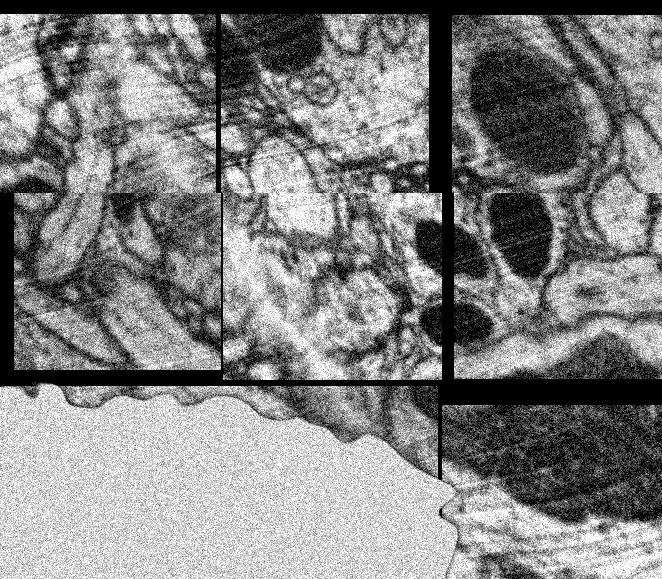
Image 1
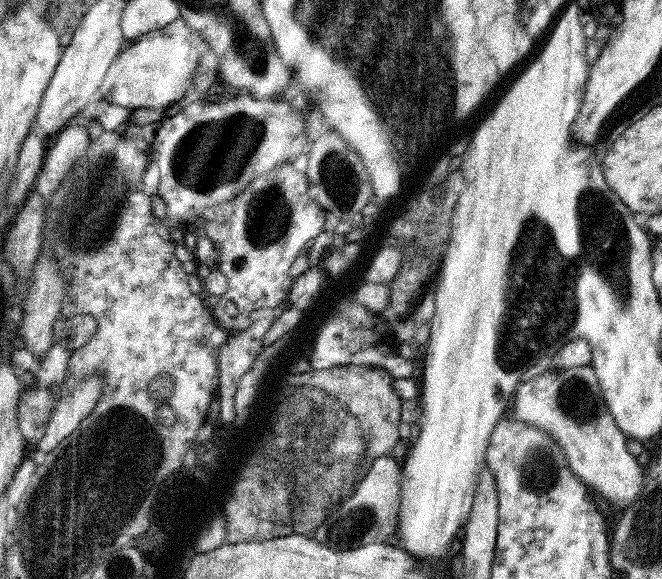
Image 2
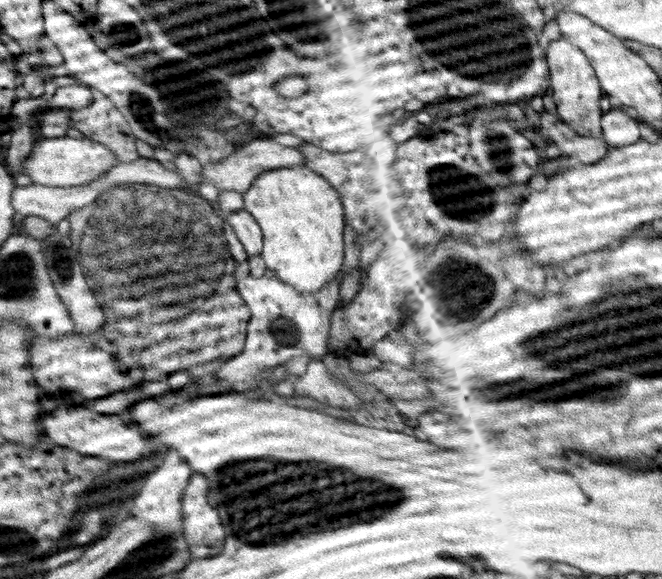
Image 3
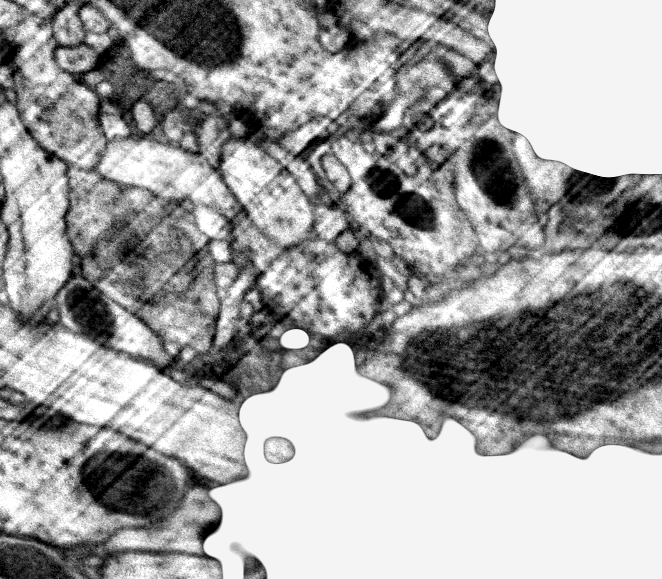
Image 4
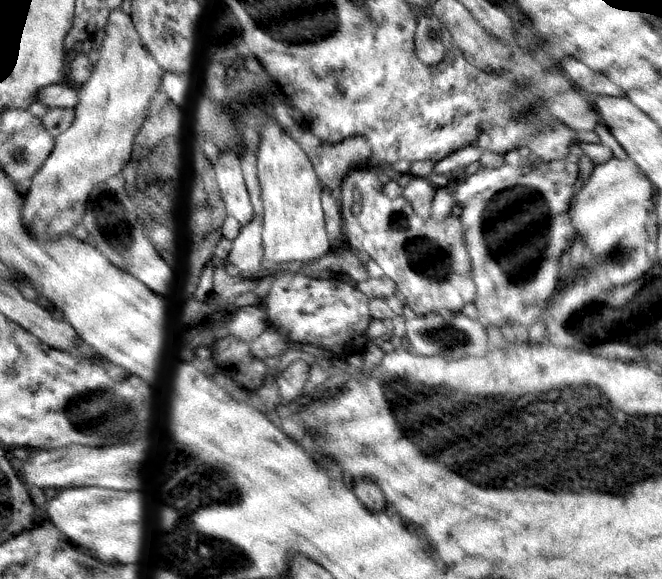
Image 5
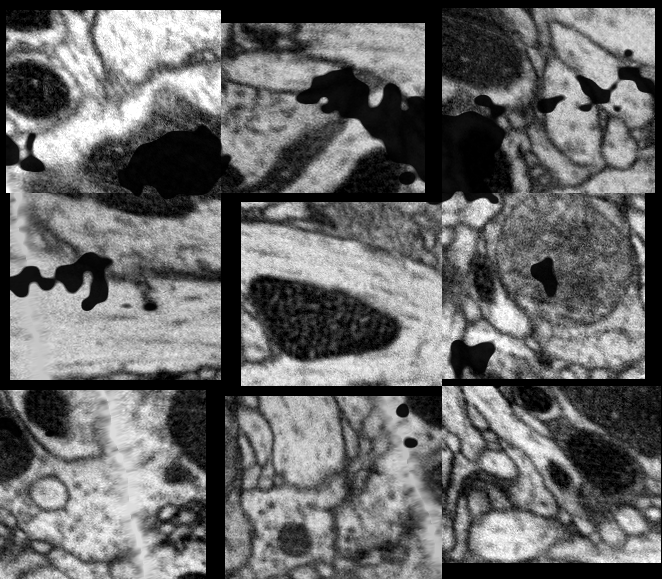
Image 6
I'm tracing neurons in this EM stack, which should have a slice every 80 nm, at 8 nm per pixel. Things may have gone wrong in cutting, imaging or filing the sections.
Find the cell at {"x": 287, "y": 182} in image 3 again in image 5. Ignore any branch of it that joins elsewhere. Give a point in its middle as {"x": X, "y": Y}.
{"x": 294, "y": 230}

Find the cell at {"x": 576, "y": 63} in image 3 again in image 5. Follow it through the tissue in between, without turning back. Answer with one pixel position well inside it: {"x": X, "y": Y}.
{"x": 614, "y": 208}

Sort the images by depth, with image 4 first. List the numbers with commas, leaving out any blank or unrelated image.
4, 5, 2, 1, 6, 3

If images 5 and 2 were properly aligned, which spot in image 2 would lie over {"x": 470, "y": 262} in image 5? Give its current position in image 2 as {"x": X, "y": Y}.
{"x": 256, "y": 183}

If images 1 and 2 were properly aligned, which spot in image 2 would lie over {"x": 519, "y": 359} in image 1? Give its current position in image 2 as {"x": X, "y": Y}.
{"x": 360, "y": 104}

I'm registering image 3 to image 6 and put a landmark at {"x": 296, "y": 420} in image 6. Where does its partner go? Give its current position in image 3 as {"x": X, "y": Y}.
{"x": 288, "y": 220}

